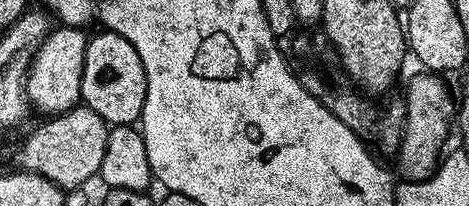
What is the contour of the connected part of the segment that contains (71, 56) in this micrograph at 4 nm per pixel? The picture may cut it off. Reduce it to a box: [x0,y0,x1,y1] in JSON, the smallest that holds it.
[25,26,88,115]

